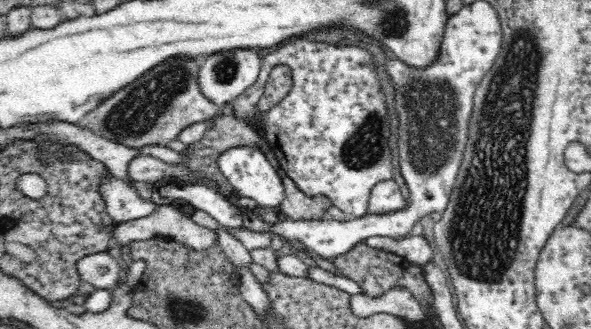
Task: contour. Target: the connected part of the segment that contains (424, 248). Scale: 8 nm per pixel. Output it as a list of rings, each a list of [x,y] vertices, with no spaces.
[[[382,235],[366,236],[364,242],[372,248],[393,252],[415,266],[423,266],[432,260],[433,250],[423,235],[406,236],[404,240]]]

